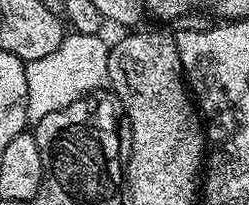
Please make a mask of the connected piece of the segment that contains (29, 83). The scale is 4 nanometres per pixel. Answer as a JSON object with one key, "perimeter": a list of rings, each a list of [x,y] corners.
{"perimeter":[[[69,32],[50,55],[42,55],[42,59],[34,59],[24,66],[26,71],[26,115],[29,122],[35,123],[46,115],[58,111],[62,107],[70,107],[80,97],[103,90],[108,80],[109,42],[103,41],[100,35],[82,35]]]}

